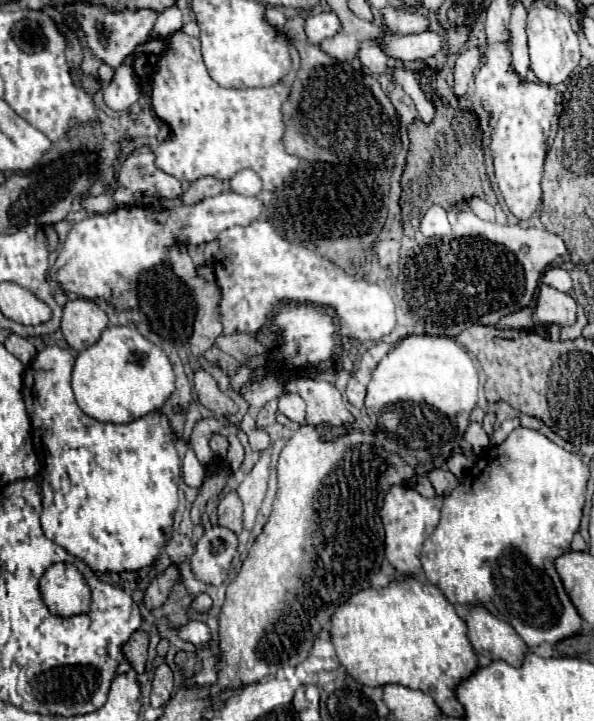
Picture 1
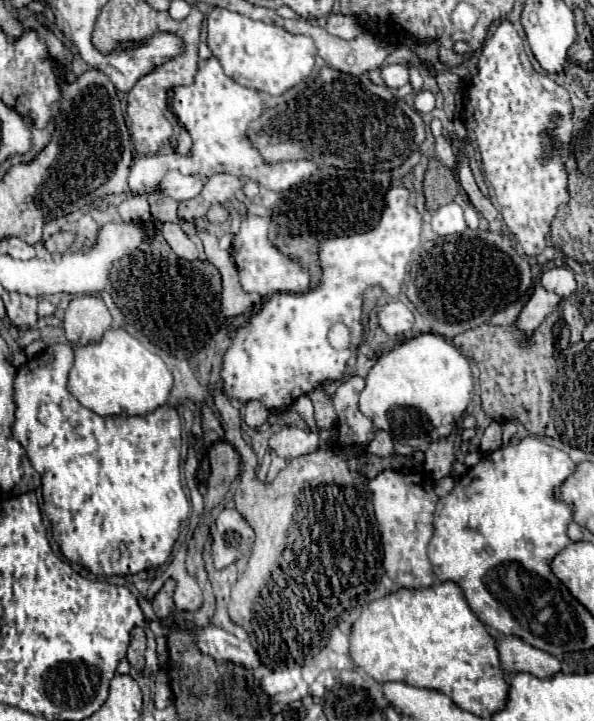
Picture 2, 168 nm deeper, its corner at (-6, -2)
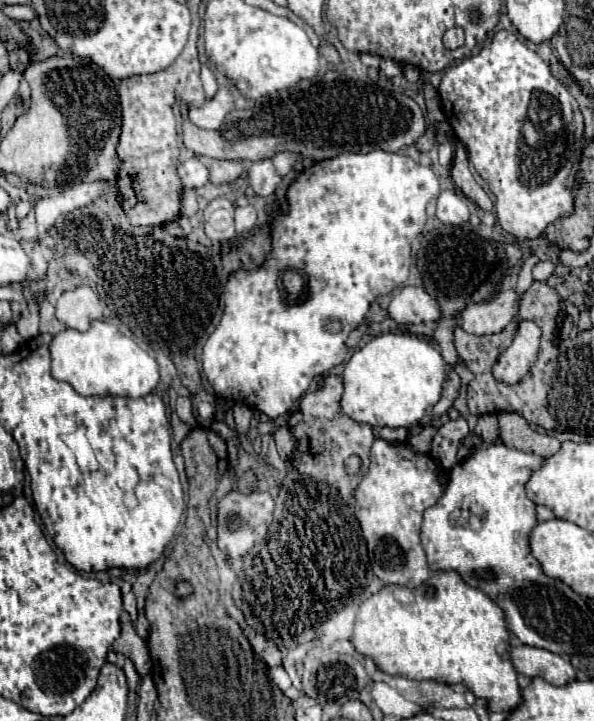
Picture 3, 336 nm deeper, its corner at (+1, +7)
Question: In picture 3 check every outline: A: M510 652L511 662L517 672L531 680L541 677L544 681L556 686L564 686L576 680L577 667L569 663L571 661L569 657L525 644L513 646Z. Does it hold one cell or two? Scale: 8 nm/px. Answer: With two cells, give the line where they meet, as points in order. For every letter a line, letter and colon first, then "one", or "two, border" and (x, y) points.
A: one

